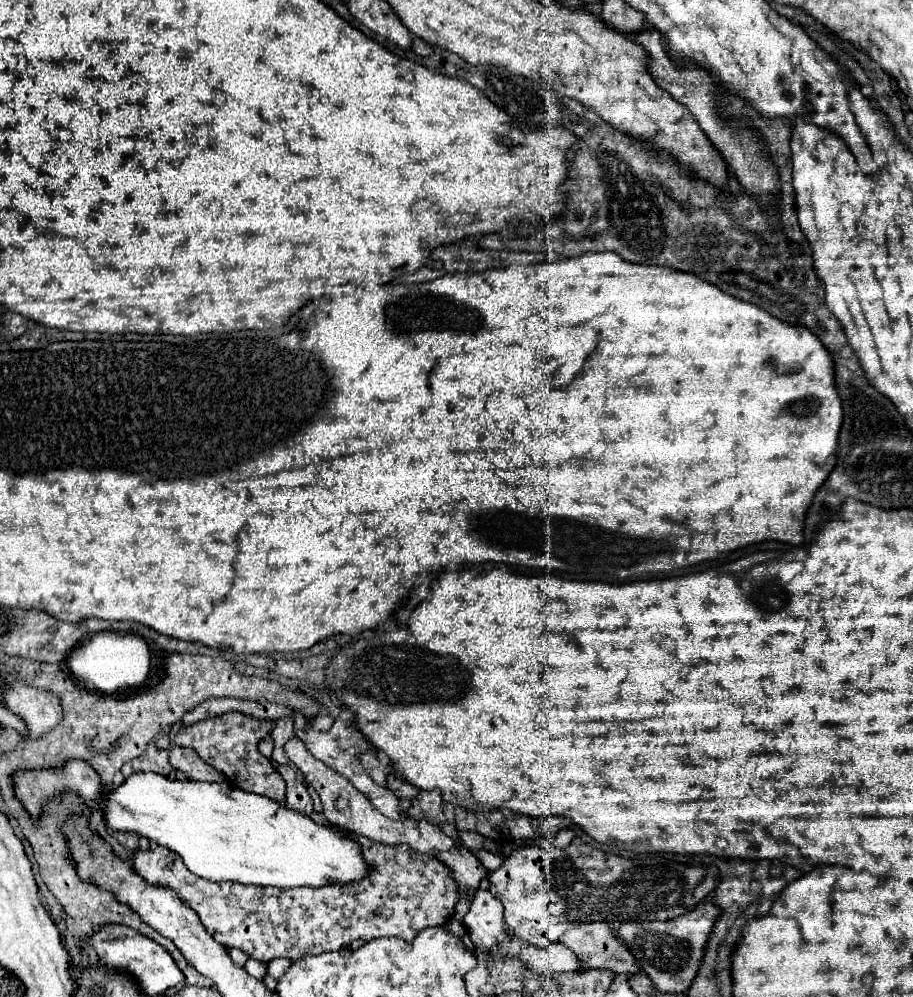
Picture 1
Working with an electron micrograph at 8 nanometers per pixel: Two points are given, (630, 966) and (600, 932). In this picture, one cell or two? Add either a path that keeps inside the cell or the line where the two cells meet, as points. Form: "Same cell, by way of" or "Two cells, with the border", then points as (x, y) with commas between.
Same cell, by way of (630, 962), (612, 944)

